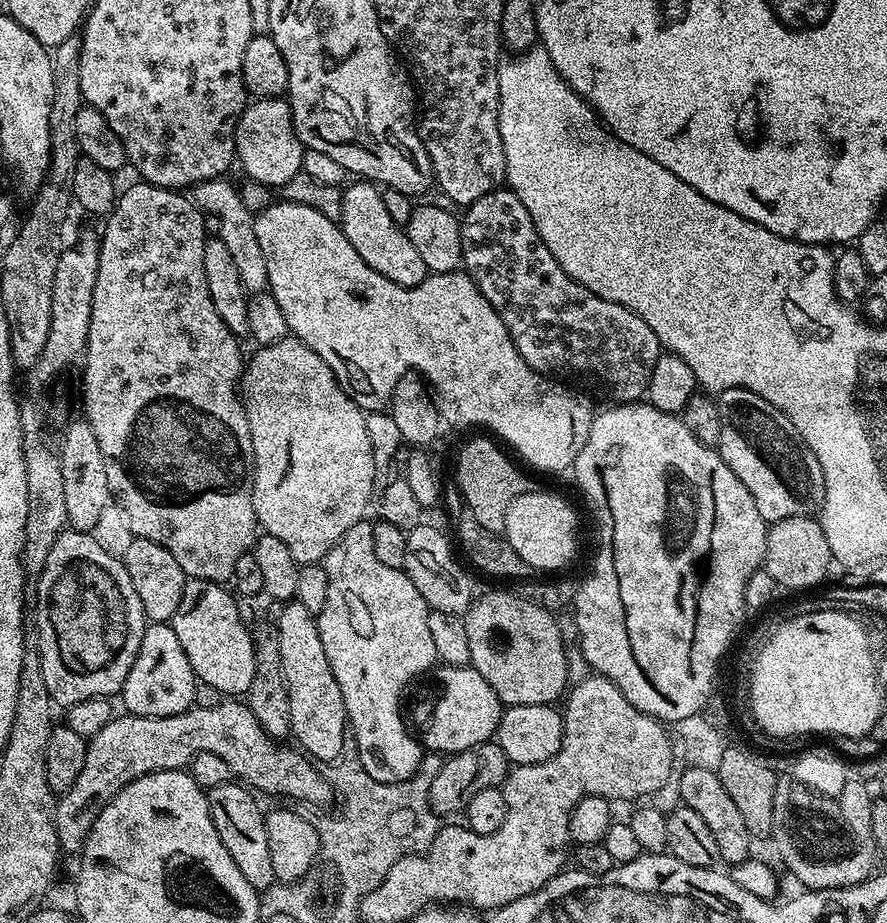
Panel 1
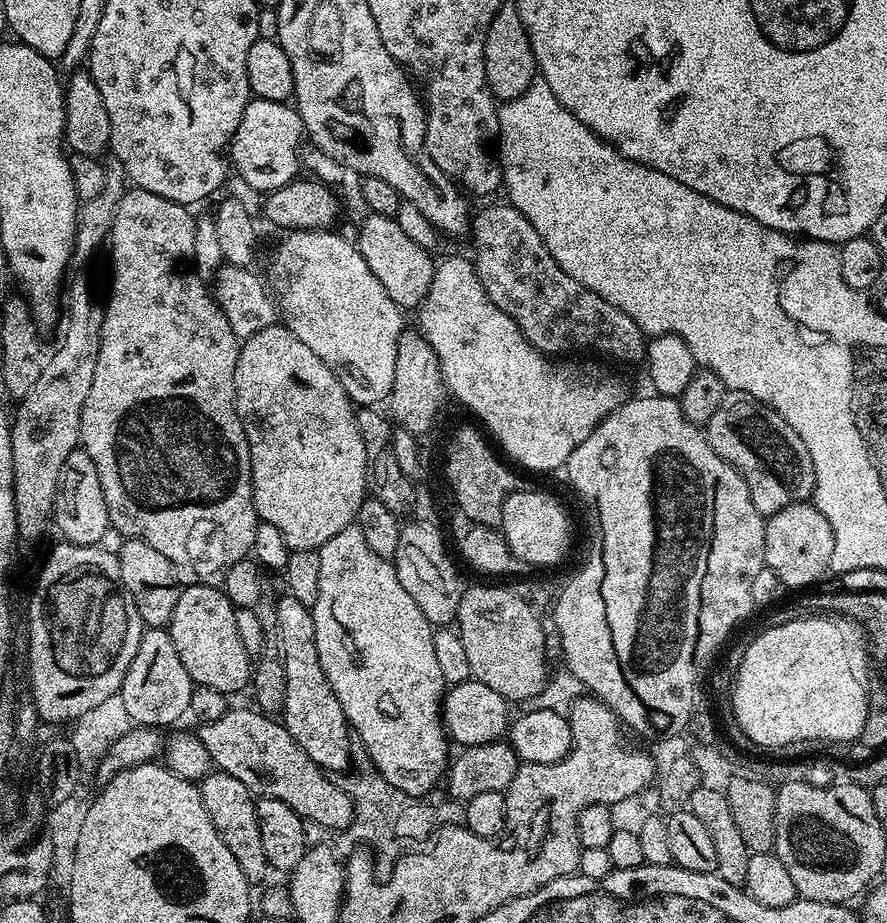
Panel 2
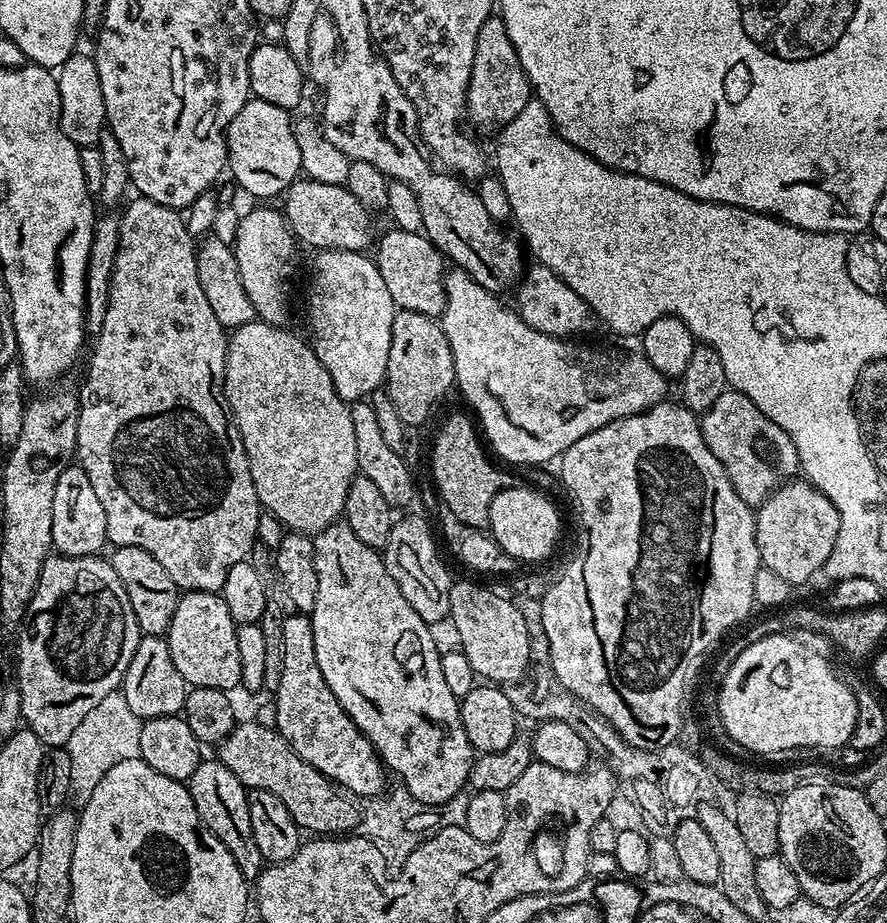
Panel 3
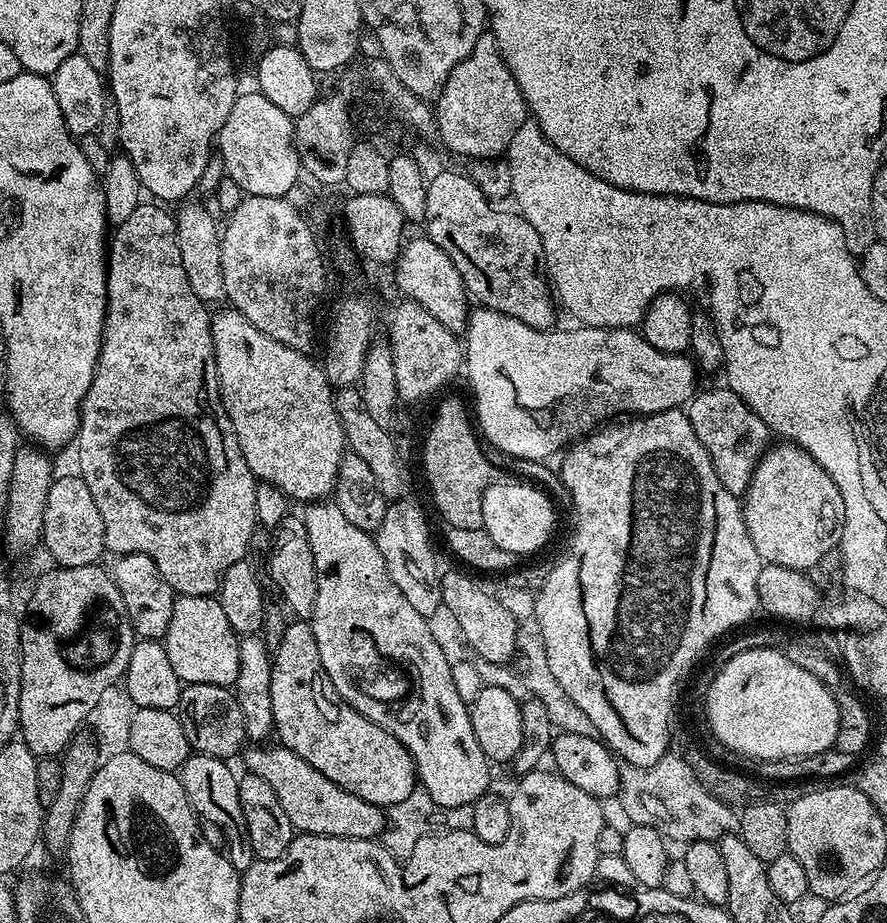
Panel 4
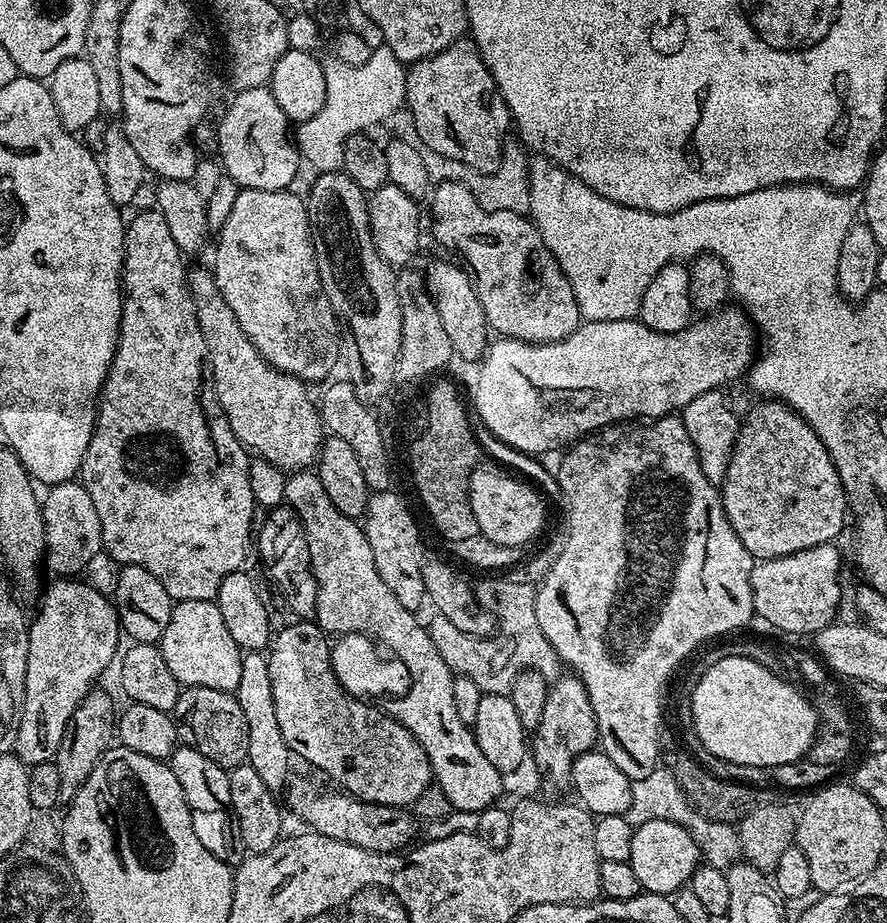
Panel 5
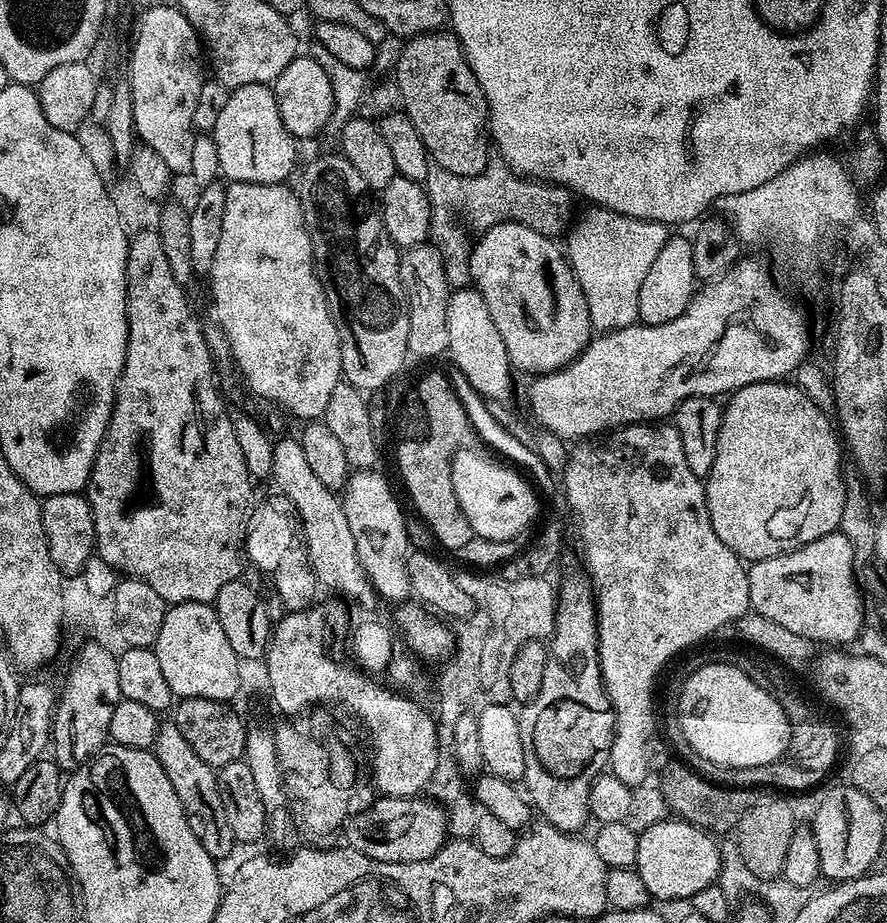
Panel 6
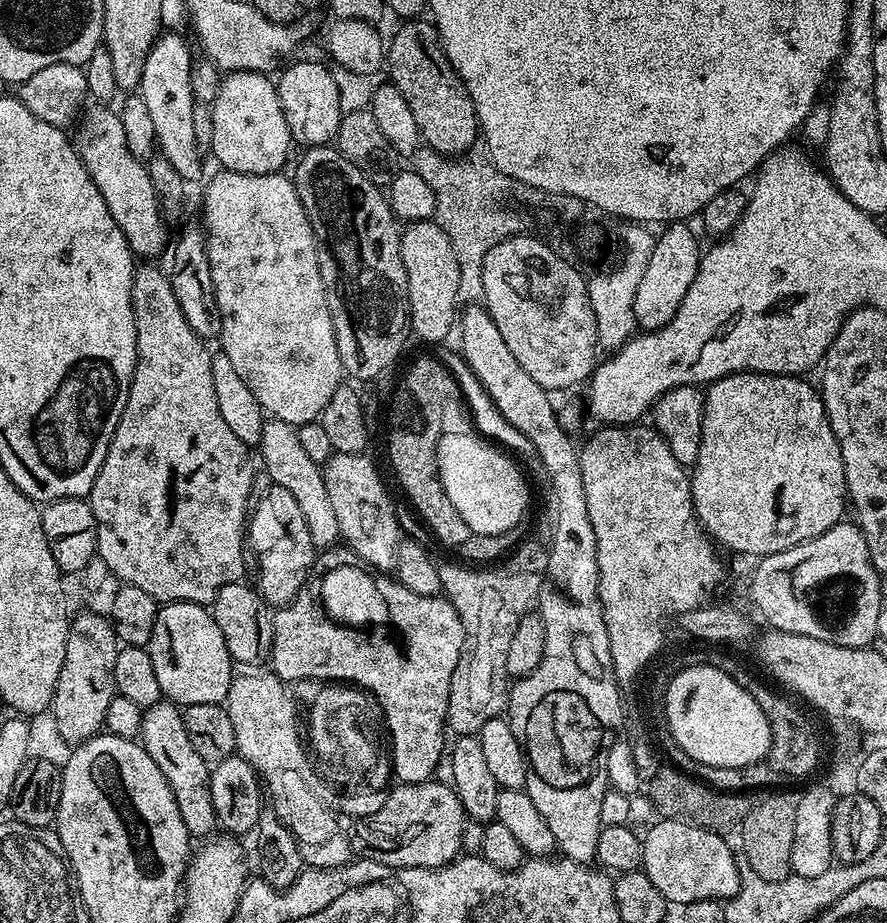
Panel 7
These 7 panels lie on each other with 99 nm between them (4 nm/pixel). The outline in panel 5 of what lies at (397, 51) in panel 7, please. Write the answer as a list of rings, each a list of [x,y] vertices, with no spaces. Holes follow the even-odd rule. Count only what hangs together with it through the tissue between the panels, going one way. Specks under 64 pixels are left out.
[[[471,38],[458,39],[446,50],[411,65],[405,78],[405,98],[423,147],[454,158],[454,162],[466,162],[482,173],[499,166],[504,139],[513,127],[512,115]]]

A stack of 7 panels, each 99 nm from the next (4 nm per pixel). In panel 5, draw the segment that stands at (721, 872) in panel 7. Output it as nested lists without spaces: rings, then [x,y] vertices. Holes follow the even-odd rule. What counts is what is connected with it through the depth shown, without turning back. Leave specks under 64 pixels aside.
[[[651,820],[635,825],[634,842],[630,842],[628,863],[634,866],[634,875],[638,878],[644,892],[653,892],[656,896],[671,897],[691,881],[694,870],[701,863],[700,848],[687,828],[665,820]]]

